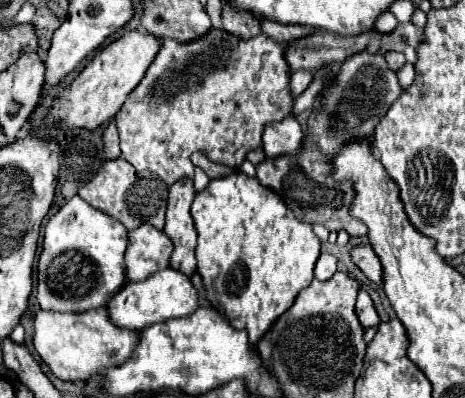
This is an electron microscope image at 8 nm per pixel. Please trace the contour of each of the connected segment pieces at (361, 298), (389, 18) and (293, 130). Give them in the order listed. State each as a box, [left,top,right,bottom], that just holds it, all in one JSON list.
[[355,290,379,328],[375,12,399,32],[263,116,303,158]]

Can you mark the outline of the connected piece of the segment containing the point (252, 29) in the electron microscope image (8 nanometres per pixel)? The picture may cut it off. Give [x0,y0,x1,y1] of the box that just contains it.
[221,2,261,38]

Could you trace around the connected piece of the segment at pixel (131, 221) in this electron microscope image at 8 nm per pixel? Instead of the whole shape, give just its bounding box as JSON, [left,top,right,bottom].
[79,158,169,230]

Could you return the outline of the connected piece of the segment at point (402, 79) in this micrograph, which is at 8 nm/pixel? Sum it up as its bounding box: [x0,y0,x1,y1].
[397,64,415,88]

